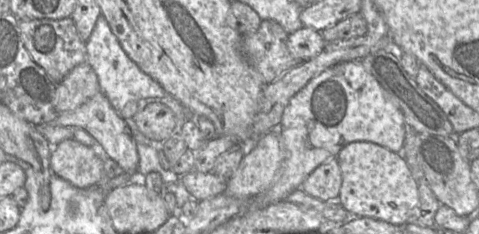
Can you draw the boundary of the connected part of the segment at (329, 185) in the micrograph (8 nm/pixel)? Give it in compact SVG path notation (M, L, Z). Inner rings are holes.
M336 158L318 166L299 189L322 201L337 200L342 185L342 173Z

